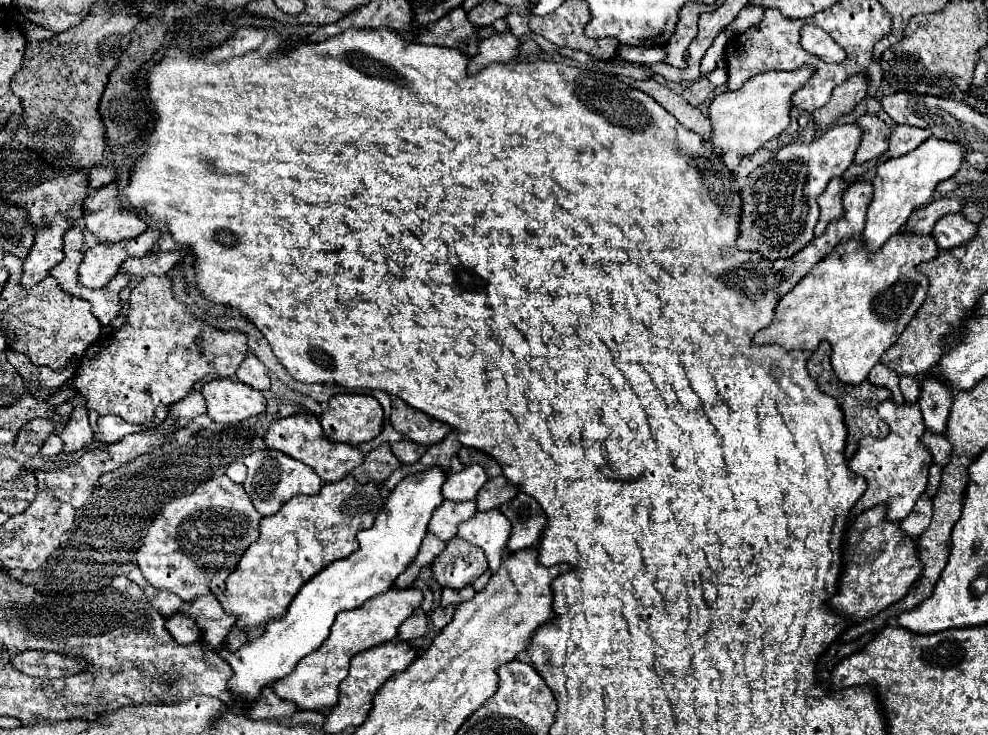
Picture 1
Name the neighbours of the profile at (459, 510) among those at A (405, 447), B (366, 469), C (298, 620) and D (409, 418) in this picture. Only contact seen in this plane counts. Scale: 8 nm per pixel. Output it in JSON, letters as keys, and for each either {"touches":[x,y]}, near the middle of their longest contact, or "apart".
{"A":"apart","B":"apart","C":{"touches":[432,515]},"D":"apart"}

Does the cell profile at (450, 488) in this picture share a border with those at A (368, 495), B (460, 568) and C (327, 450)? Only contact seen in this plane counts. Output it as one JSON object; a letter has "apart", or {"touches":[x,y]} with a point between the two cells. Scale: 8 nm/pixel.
{"A":"apart","B":"apart","C":"apart"}

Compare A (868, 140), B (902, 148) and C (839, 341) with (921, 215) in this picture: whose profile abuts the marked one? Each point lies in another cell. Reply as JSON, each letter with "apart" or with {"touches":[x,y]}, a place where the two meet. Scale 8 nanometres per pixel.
{"A":"apart","B":"apart","C":{"touches":[915,232]}}

